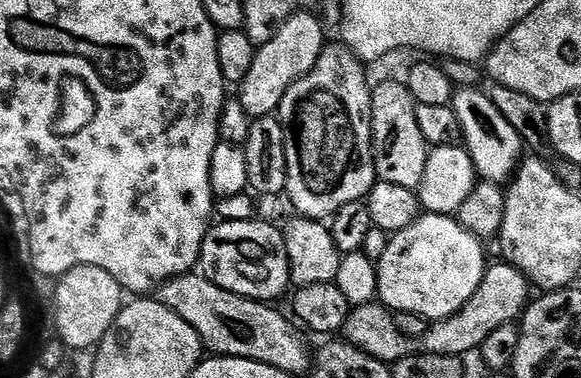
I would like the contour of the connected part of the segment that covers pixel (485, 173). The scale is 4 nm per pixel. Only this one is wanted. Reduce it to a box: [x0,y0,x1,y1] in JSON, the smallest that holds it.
[450,87,523,186]

